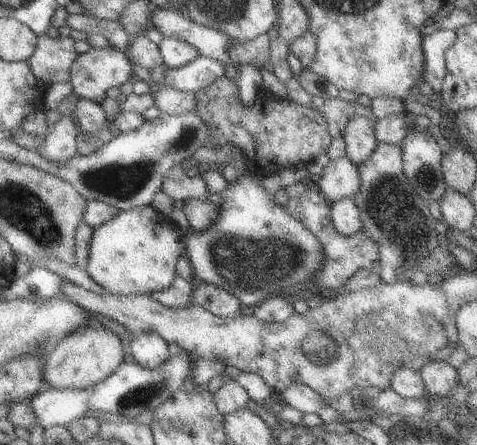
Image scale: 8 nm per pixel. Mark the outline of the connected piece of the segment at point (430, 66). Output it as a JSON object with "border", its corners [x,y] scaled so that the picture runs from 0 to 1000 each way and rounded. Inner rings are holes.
{"border":[[[920,67],[887,85],[891,157],[885,182],[897,182],[912,207],[922,207],[937,162],[933,119],[956,97],[958,74]]]}

